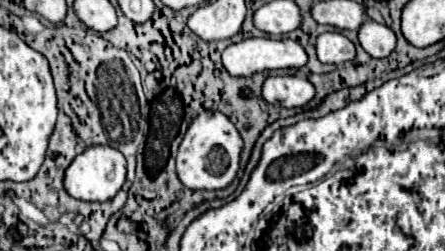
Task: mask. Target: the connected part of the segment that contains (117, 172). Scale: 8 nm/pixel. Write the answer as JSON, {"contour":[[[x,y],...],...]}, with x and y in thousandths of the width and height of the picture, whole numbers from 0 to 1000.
{"contour":[[[213,578],[196,586],[182,618],[164,633],[164,649],[146,681],[146,753],[160,785],[182,793],[182,801],[245,801],[263,777],[263,761],[276,745],[285,713],[285,673],[281,673],[281,625],[245,586],[245,578]]]}

